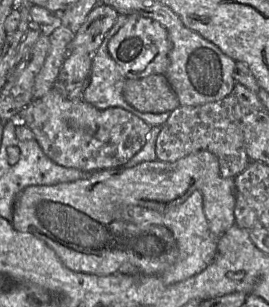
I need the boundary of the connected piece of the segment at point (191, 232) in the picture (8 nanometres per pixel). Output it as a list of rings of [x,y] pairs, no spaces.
[[[194,191],[183,203],[162,213],[140,206],[126,207],[121,218],[134,223],[164,223],[174,234],[178,256],[176,260],[159,274],[165,285],[184,281],[204,270],[216,254],[219,236],[211,232],[203,211],[203,198],[200,191]]]

